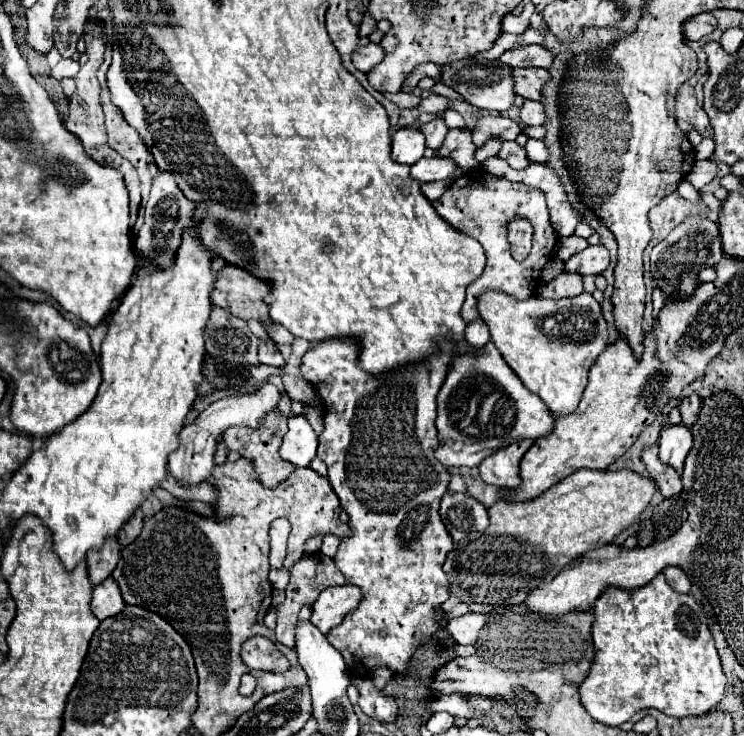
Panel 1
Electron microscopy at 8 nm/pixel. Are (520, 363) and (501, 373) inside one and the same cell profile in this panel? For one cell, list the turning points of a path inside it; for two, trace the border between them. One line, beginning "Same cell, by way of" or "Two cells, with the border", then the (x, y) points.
Two cells, with the border (490, 340), (503, 356), (505, 363), (509, 364), (509, 367), (513, 369), (517, 377), (523, 382), (523, 385), (531, 393), (538, 395), (549, 410)

